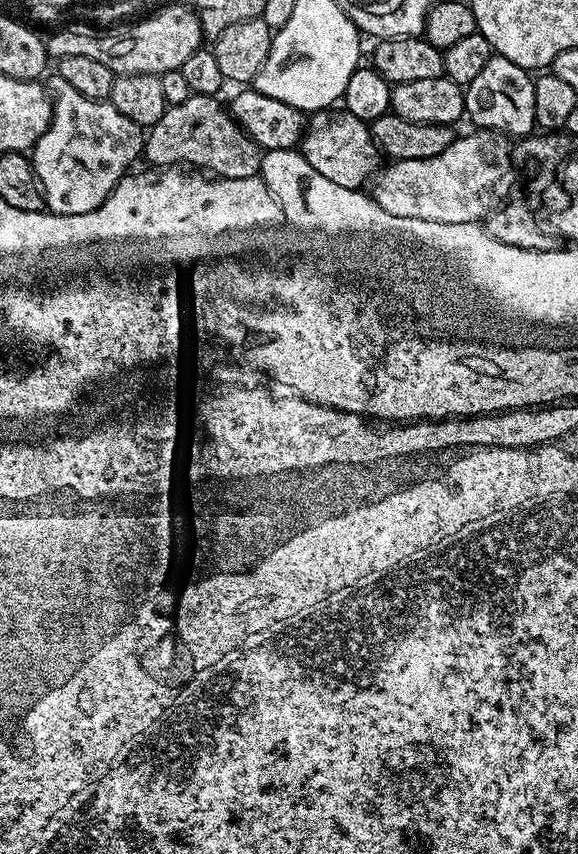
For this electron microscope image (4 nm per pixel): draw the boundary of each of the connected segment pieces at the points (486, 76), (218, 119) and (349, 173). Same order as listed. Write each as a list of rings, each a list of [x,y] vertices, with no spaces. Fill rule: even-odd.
[[[493,54],[482,74],[464,88],[464,111],[477,129],[499,132],[509,138],[528,136],[536,128],[534,80],[529,69],[519,68],[514,62]]]
[[[191,94],[181,104],[168,107],[162,118],[158,118],[158,122],[147,133],[143,159],[148,159],[152,163],[149,165],[160,170],[193,164],[188,166],[222,180],[257,175],[260,171],[262,149],[256,145],[254,138],[241,130],[231,111],[224,109],[223,112],[220,109],[218,101],[216,96]]]
[[[347,110],[336,111],[311,113],[304,129],[304,138],[298,145],[299,151],[304,153],[306,162],[310,162],[318,174],[330,178],[330,182],[338,182],[338,186],[347,188],[363,189],[381,167],[382,153],[374,142],[371,127],[365,121],[354,118],[354,114]]]

